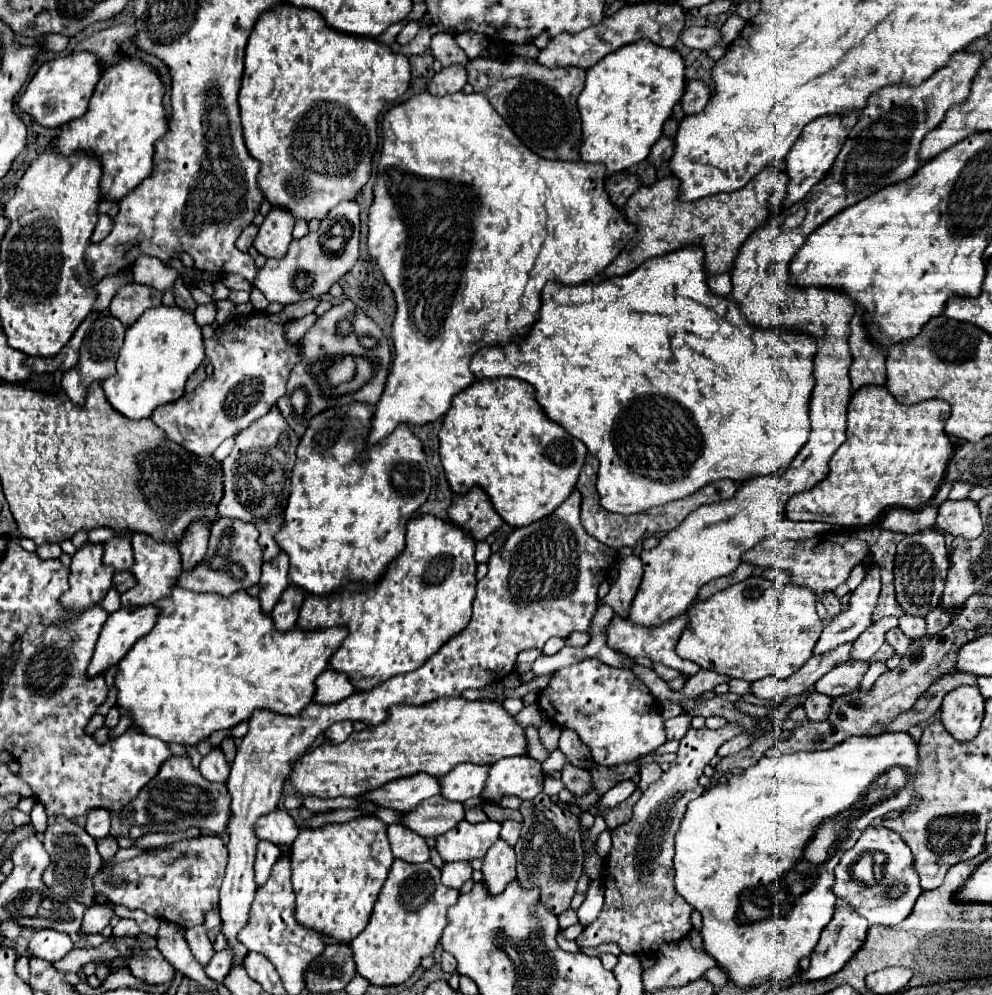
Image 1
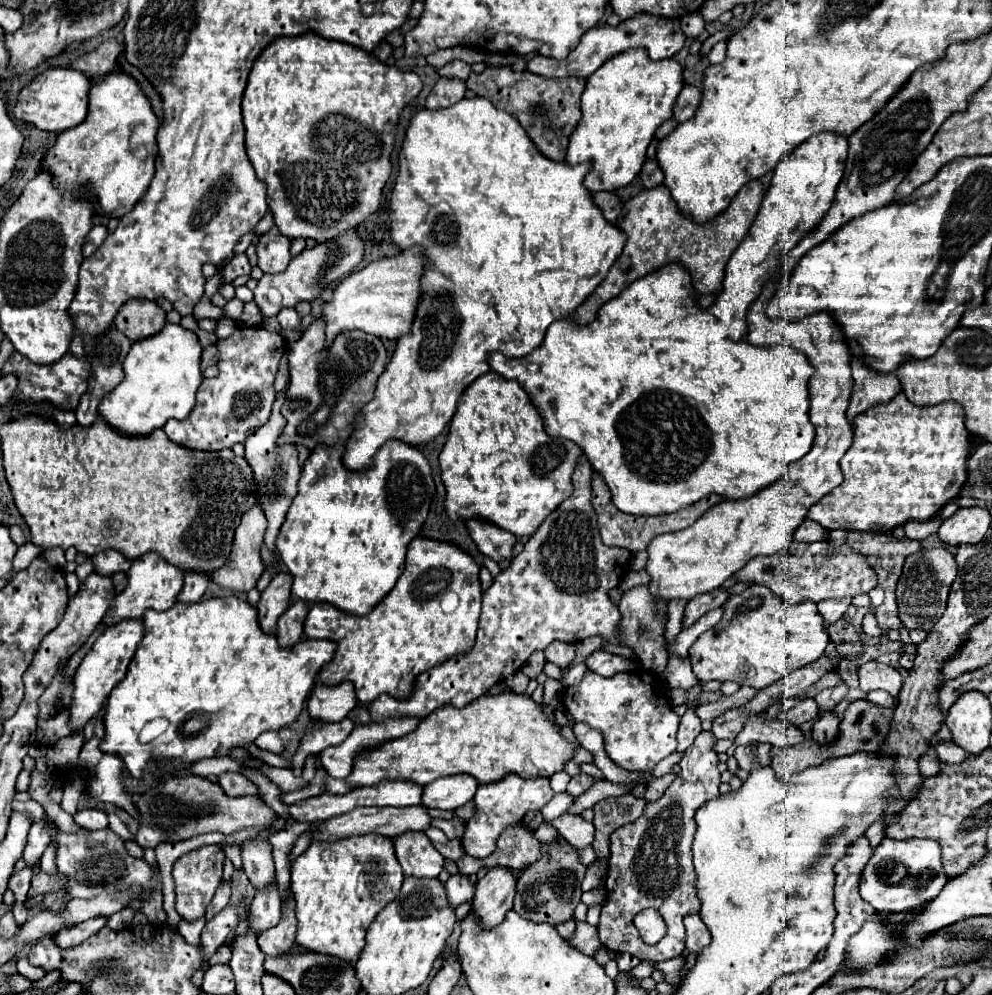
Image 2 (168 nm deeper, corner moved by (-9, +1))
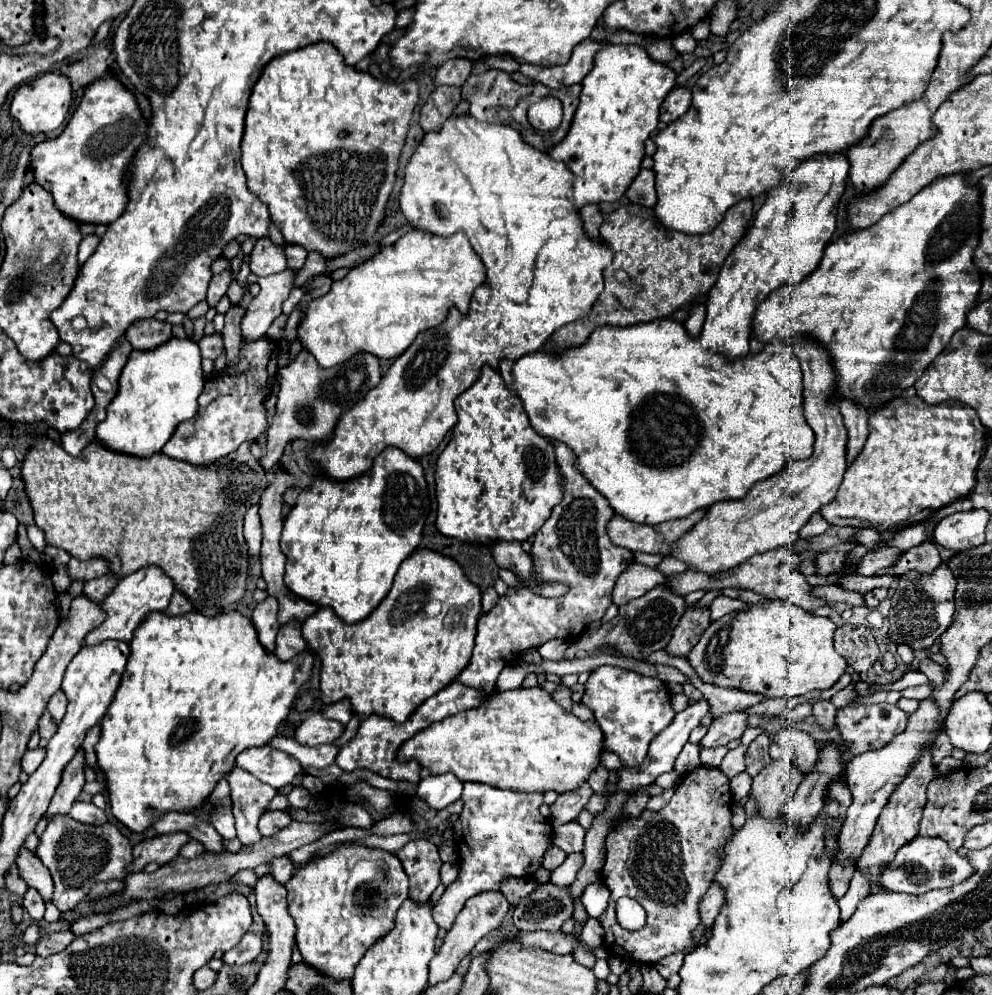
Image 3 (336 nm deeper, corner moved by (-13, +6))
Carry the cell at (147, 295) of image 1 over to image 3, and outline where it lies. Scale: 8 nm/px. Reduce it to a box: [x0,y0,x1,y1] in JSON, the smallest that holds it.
[126,318,172,352]

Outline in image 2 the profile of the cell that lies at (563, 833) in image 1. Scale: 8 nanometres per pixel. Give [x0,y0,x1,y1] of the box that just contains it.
[514,839,586,925]

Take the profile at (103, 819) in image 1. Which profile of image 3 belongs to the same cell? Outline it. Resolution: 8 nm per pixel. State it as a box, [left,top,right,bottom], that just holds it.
[70,802,106,826]

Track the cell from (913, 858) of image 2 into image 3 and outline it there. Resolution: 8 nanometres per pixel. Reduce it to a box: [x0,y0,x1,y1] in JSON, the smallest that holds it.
[882,836,974,894]

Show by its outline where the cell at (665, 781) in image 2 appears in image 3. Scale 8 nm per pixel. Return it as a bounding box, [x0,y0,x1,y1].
[648,790,674,812]

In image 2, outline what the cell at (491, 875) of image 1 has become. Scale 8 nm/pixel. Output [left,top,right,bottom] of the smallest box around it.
[472,865,516,929]

